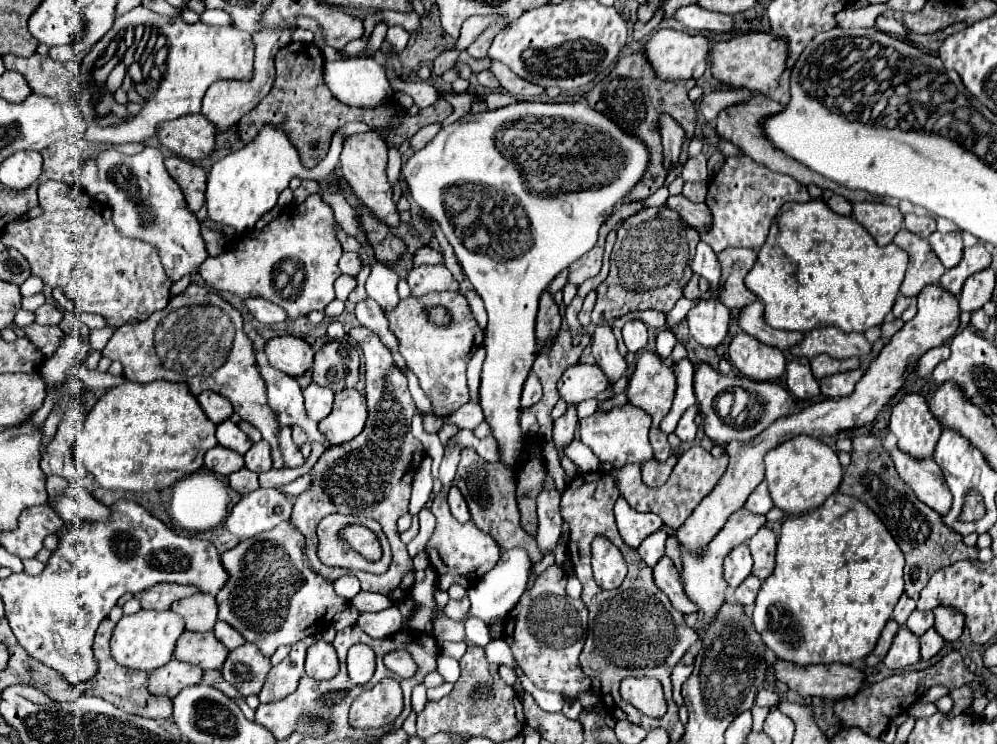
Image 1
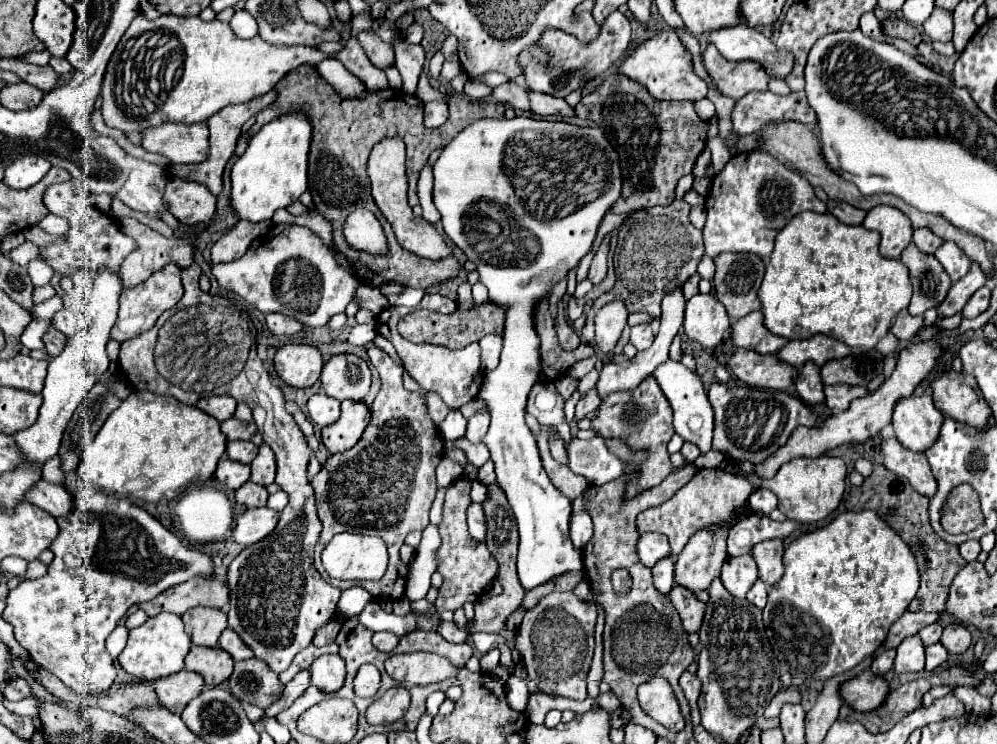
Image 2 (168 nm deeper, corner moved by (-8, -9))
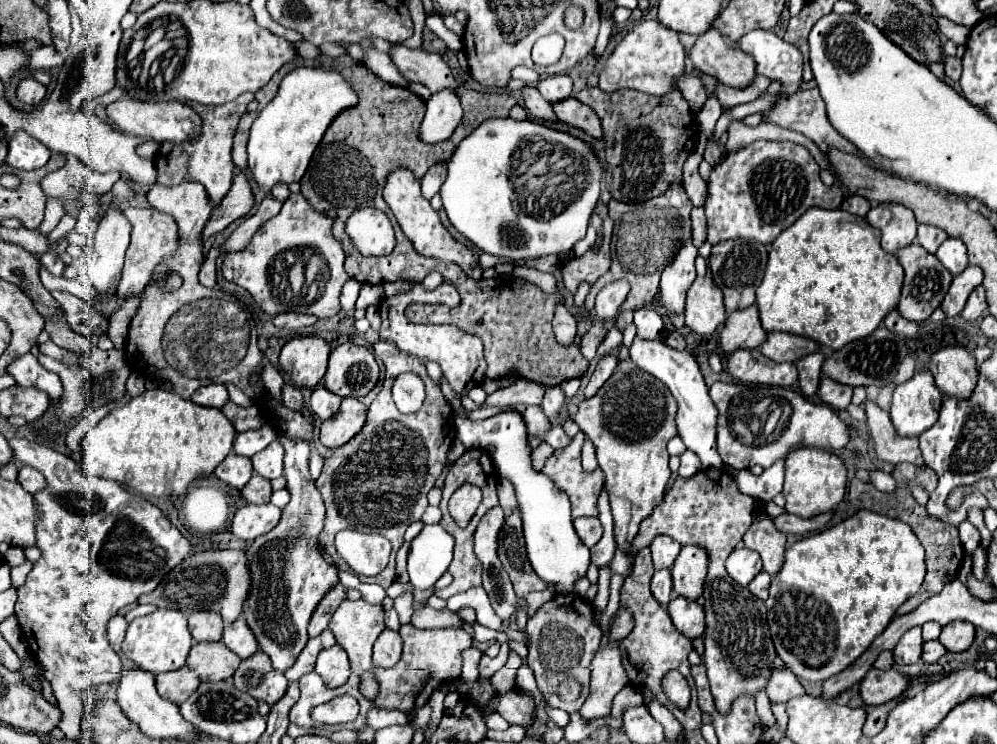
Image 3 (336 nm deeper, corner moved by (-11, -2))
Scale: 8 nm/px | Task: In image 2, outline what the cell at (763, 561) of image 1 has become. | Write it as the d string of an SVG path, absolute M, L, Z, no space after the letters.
M767 540L759 542L751 550L757 566L759 566L759 578L773 586L783 578L783 542L781 540Z

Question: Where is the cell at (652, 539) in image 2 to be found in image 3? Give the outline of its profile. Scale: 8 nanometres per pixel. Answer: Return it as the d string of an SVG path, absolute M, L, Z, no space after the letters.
M656 537L650 545L652 551L652 561L654 561L654 569L670 569L680 553L682 545L678 545L678 541L670 539L670 537Z

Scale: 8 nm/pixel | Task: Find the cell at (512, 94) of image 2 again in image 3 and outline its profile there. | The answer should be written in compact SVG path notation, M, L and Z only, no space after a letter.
M524 87L522 89L522 99L524 107L532 117L540 117L544 121L558 121L552 105L534 89L534 87Z

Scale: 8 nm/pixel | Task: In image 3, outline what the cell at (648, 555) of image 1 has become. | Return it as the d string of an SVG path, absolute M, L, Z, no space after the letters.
M668 569L656 571L652 577L652 595L660 605L668 605L670 597L672 597L672 577Z

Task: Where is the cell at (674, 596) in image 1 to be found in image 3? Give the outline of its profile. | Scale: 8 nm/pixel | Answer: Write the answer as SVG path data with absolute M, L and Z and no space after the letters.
M674 597L668 603L668 615L670 615L674 627L688 639L696 639L696 637L704 635L704 629L706 629L704 609L696 601L686 601L684 597Z

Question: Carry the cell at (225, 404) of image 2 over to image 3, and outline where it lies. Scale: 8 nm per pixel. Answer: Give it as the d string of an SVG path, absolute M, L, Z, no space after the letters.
M212 383L212 385L206 385L206 387L200 387L192 397L190 397L194 403L198 405L204 405L204 407L222 407L226 401L228 401L228 391L224 385L218 385L218 383Z

